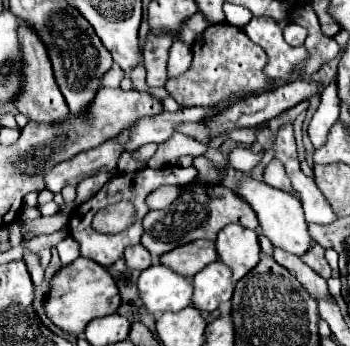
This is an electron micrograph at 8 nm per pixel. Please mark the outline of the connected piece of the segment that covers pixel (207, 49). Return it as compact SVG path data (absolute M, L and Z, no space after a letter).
M229 23L209 25L201 39L193 45L193 63L177 79L169 79L165 89L183 107L203 107L213 109L223 101L233 99L237 93L263 93L273 87L275 81L265 75L265 65L269 57L259 45L255 45L239 27Z

